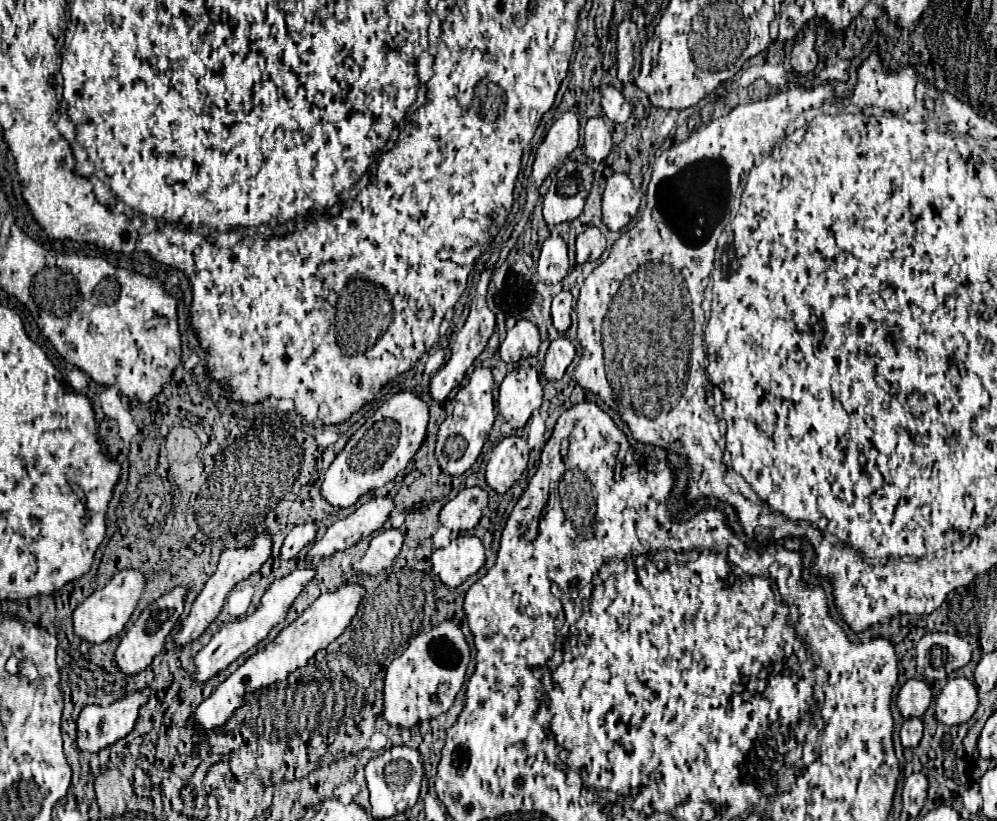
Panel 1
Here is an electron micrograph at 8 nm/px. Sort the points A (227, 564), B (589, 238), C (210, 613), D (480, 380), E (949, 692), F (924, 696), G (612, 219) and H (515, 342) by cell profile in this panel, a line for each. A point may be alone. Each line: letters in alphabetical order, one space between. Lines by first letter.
A C
B
D
E
F
G
H

